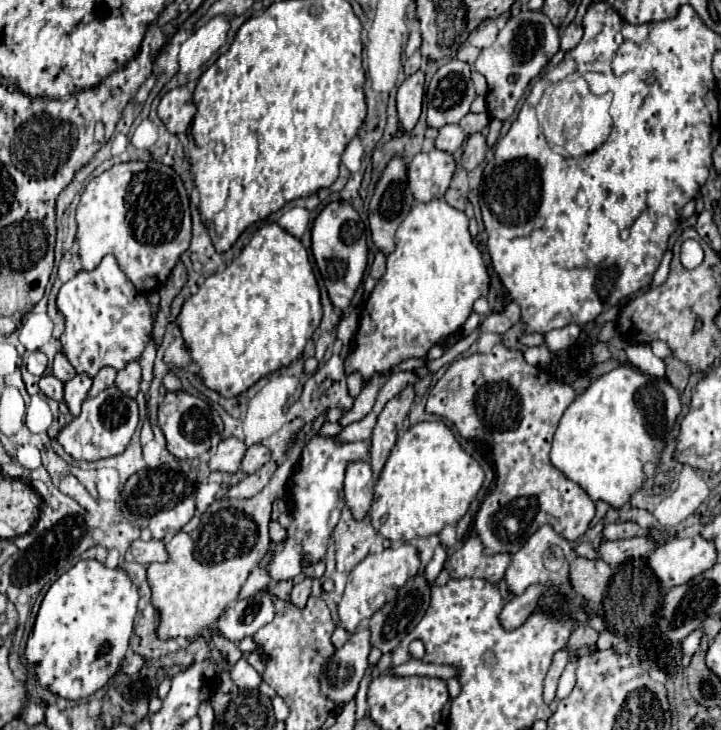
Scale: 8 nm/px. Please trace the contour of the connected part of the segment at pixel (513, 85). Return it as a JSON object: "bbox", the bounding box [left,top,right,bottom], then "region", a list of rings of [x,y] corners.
{"bbox":[474,10,560,120],"region":[[[522,10],[518,16],[510,18],[506,26],[498,32],[496,42],[490,48],[480,50],[480,56],[474,62],[474,70],[480,72],[488,82],[486,106],[490,118],[498,120],[510,118],[518,100],[524,96],[524,90],[530,84],[530,80],[540,74],[540,70],[558,50],[560,50],[558,30],[544,12]]]}

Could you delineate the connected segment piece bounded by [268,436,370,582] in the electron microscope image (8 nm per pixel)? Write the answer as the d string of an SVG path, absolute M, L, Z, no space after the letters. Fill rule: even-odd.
M312 436L302 448L300 464L296 466L288 482L288 500L290 512L294 516L292 526L288 528L288 538L284 540L284 550L272 558L268 564L270 578L288 580L302 572L302 564L316 562L324 558L330 534L338 516L344 508L344 472L352 460L368 458L368 442L338 442L338 436ZM292 496L292 498L290 498Z

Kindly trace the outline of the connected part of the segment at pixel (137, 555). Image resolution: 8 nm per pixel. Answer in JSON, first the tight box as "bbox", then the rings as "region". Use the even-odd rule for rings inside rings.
{"bbox":[126,540,168,566],"region":[[[134,540],[130,548],[128,548],[126,560],[140,562],[140,564],[146,564],[146,566],[152,564],[152,562],[166,562],[166,558],[168,558],[162,540],[148,540],[148,542]],[[130,548],[132,548],[132,554],[130,554]]]}

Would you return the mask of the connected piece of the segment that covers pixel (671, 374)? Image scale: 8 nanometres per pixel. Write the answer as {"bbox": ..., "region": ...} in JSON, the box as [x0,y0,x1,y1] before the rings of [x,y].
{"bbox":[664,356,690,392],"region":[[[666,356],[664,358],[664,364],[666,364],[666,378],[668,382],[678,390],[678,392],[684,392],[686,384],[688,384],[688,378],[690,378],[690,370],[686,364],[682,364],[680,360],[672,358],[672,356]]]}

